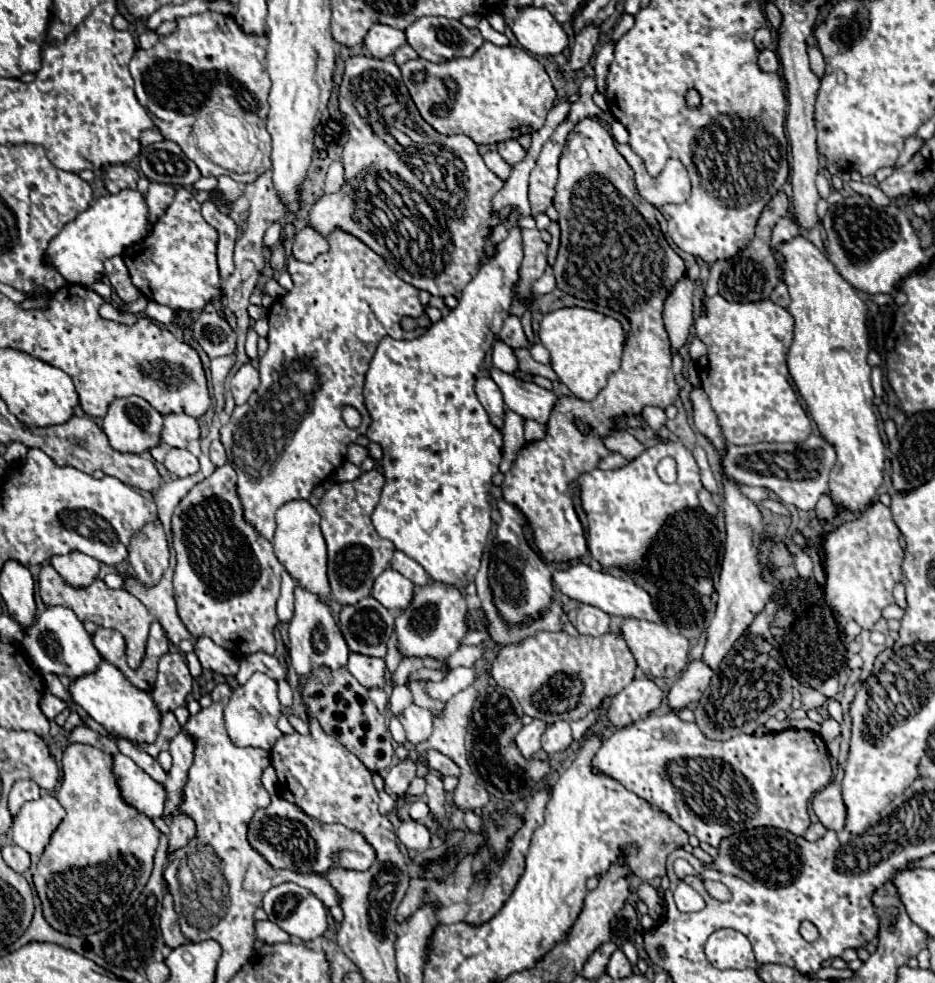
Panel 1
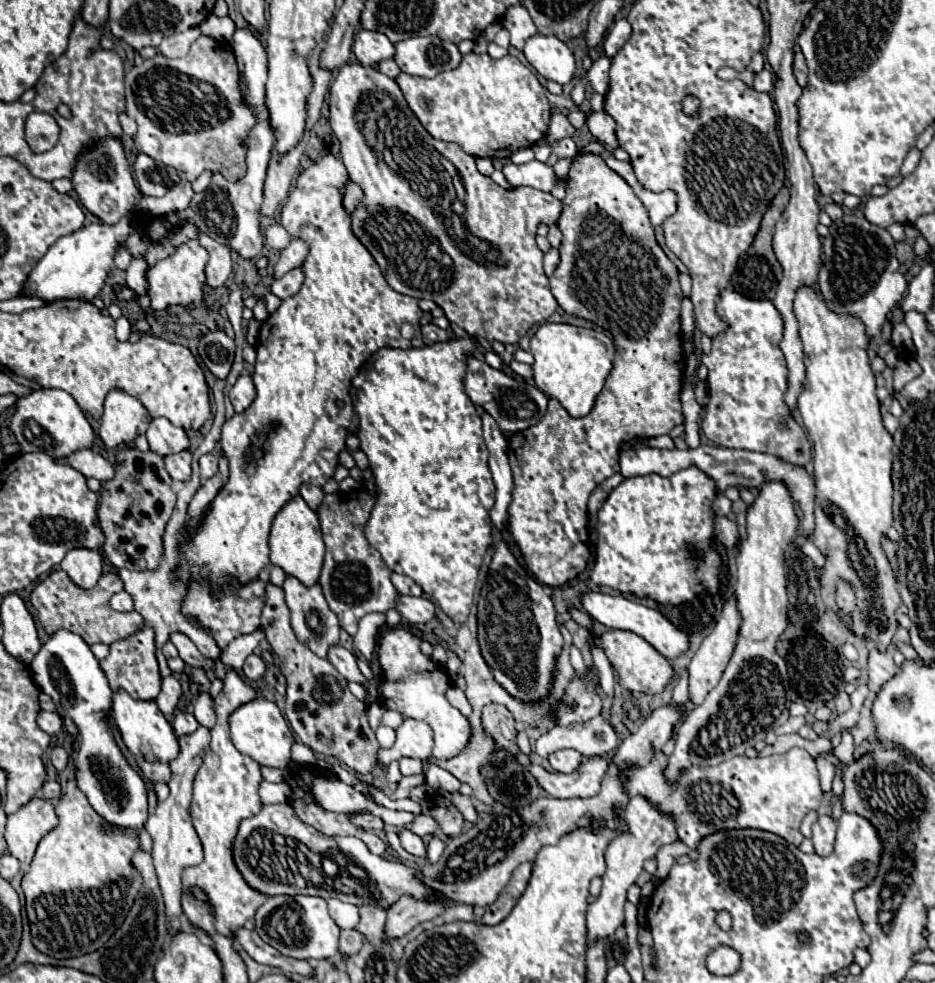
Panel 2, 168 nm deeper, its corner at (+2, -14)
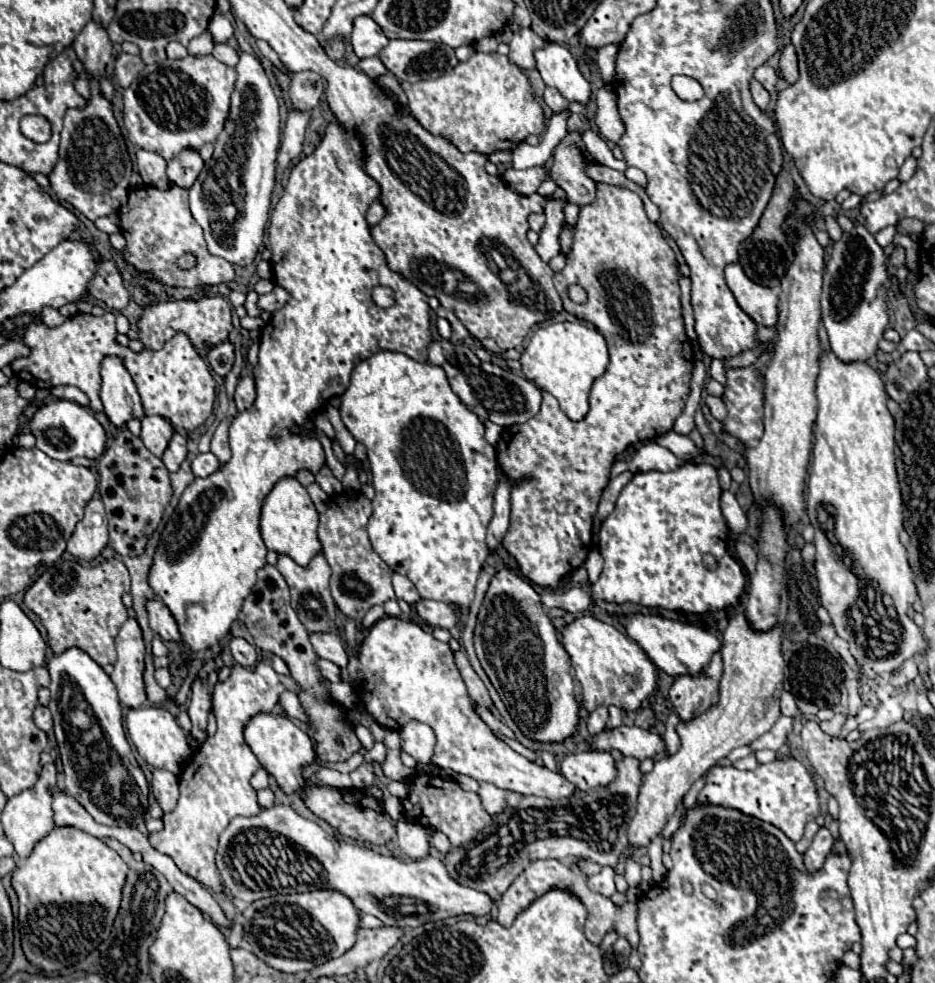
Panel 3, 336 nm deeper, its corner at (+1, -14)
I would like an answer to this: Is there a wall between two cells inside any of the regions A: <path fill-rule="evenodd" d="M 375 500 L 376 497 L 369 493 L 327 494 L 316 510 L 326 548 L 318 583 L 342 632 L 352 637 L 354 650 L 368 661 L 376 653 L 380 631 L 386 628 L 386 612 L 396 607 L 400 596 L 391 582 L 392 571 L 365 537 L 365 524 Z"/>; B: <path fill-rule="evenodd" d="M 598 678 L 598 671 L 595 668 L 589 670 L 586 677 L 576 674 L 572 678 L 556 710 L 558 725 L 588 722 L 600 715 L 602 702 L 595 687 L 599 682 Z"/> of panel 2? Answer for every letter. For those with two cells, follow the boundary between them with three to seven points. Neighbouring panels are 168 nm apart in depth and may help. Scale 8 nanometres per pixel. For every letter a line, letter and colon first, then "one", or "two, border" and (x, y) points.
A: two, border (385, 613), (378, 611), (366, 613), (357, 623), (357, 629), (353, 637)
B: one

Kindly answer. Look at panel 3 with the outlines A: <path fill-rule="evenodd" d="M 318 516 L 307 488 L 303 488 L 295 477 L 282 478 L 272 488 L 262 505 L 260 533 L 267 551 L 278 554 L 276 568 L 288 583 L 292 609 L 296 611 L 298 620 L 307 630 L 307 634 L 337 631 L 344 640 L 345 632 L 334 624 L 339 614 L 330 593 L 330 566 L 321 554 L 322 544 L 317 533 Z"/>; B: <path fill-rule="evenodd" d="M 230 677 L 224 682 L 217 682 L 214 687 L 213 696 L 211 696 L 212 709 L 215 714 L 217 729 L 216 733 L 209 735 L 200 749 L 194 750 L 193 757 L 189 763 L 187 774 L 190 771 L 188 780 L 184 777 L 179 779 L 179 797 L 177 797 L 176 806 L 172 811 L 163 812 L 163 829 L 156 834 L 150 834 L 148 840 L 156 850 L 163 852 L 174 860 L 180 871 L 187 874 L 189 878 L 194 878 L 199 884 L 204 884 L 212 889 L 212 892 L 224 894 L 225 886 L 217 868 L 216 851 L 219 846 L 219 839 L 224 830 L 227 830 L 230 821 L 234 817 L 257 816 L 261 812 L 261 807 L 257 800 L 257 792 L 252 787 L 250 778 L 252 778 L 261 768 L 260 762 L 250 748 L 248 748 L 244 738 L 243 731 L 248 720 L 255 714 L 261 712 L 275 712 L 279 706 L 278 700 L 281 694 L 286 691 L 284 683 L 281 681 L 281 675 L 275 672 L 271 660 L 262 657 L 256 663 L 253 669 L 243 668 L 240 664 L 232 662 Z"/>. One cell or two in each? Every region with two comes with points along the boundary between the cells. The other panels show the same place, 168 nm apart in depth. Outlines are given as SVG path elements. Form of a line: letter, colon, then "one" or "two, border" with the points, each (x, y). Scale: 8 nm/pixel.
A: two, border (320, 554), (318, 553), (305, 566), (298, 564), (288, 555), (278, 555)
B: one

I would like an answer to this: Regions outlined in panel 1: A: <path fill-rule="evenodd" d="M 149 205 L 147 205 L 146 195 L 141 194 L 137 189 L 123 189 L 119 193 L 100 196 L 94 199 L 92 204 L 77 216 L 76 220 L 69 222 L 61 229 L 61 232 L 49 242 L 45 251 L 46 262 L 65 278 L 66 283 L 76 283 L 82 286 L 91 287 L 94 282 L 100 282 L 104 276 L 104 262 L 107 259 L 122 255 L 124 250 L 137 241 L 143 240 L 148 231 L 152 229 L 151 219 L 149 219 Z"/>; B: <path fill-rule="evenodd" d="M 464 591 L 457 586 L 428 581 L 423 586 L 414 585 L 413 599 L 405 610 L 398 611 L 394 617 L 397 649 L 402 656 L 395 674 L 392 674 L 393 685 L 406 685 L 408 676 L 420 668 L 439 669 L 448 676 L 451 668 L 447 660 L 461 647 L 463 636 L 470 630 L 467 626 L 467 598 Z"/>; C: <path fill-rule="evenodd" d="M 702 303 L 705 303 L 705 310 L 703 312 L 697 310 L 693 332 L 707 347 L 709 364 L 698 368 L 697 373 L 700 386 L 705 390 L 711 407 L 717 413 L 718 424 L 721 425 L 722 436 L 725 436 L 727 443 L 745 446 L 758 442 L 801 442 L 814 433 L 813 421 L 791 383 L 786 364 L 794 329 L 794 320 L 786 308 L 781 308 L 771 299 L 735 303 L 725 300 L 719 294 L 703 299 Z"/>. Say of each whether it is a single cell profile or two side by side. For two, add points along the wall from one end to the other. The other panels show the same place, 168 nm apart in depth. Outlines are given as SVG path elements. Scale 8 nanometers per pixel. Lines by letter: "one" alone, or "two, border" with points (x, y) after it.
A: one
B: two, border (402, 658), (430, 657), (441, 666), (440, 669)
C: one

